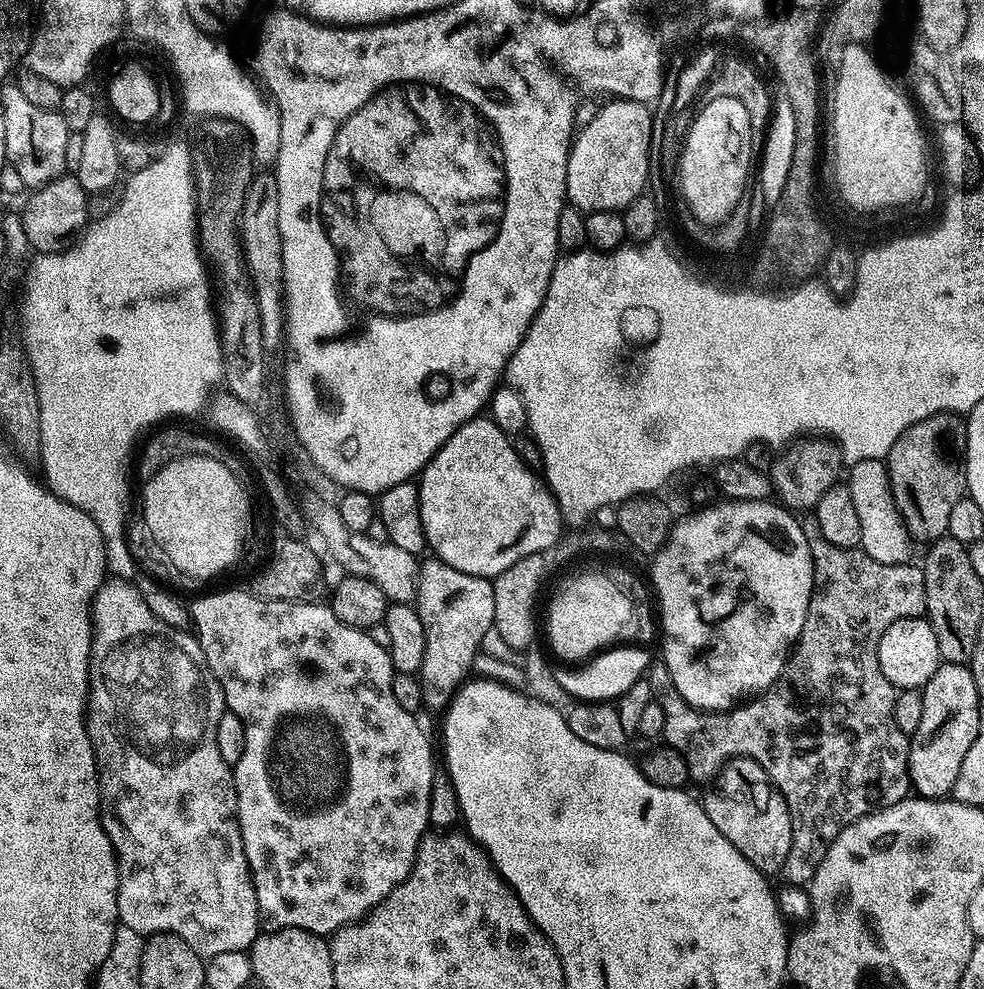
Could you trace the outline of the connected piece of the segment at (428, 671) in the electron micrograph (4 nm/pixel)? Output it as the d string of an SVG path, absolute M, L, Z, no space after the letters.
M435 558L426 559L420 566L421 581L419 594L414 601L416 613L422 618L422 626L426 630L426 654L418 673L424 685L424 699L429 705L445 705L451 699L453 692L465 681L473 667L473 660L481 651L480 643L493 631L494 590L492 580L483 576L471 576L462 570L454 570L454 566L444 564Z

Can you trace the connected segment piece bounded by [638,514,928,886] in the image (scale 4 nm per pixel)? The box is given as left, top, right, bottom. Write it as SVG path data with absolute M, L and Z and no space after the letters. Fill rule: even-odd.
M808 514L805 516L808 517L803 517L802 523L810 546L810 554L812 555L812 597L806 614L806 622L802 626L800 636L796 639L788 659L784 662L784 668L780 671L779 678L765 692L759 693L755 698L749 699L739 706L733 706L722 712L705 712L692 704L688 704L686 698L682 698L682 694L678 694L678 690L668 673L668 667L664 663L653 663L646 679L648 685L652 687L655 703L660 704L662 714L666 714L663 739L668 740L668 744L672 748L653 747L652 751L641 759L644 761L639 761L638 764L640 771L650 782L667 788L683 789L685 787L684 783L688 780L688 772L696 780L712 782L723 771L724 765L738 756L745 756L754 762L758 762L758 766L762 766L762 770L766 770L766 774L773 784L784 795L784 801L788 804L790 818L792 819L792 845L790 846L790 854L784 863L783 879L787 883L801 886L811 884L818 866L822 866L822 858L826 858L826 850L830 850L834 838L838 838L838 834L845 826L853 824L855 820L860 820L863 816L869 816L870 813L876 812L879 808L894 806L899 800L903 800L909 795L908 745L910 738L906 734L902 734L902 730L898 730L898 722L894 722L894 702L896 701L898 690L888 681L886 674L882 674L880 663L878 662L878 642L882 638L882 634L886 634L886 630L894 622L898 622L902 618L924 616L928 611L923 567L916 565L915 568L915 563L912 562L907 564L874 562L874 558L870 558L870 554L866 554L861 547L843 548L842 546L834 546L830 542L826 542L826 538L822 538L815 515Z

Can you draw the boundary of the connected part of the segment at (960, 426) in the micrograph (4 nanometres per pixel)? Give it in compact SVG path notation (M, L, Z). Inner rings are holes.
M956 414L931 416L910 426L886 457L892 497L913 541L931 542L948 531L950 510L966 494L964 455L968 445L965 421Z

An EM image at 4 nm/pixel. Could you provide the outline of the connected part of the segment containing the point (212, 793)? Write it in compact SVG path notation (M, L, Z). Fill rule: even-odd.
M112 578L101 584L100 588L96 591L96 597L92 599L92 626L94 631L92 633L92 657L90 658L90 670L88 671L88 706L86 709L86 719L88 722L88 737L92 740L92 749L96 751L96 770L100 773L100 821L104 823L104 829L116 850L116 860L120 864L120 885L116 891L118 894L118 914L120 915L119 923L132 934L173 932L178 938L186 941L201 958L209 958L231 951L247 953L251 949L252 943L256 941L257 936L262 931L262 921L260 918L258 898L254 894L254 886L252 885L252 875L246 862L246 850L242 846L240 823L236 817L236 778L234 768L233 765L227 764L224 761L222 754L218 754L218 718L222 718L222 714L226 710L224 692L220 688L220 683L214 678L214 674L206 662L206 654L202 654L202 646L197 642L195 635L188 630L181 630L174 626L166 626L166 622L154 618L154 614L150 614L150 606L146 606L139 587L135 583Z

